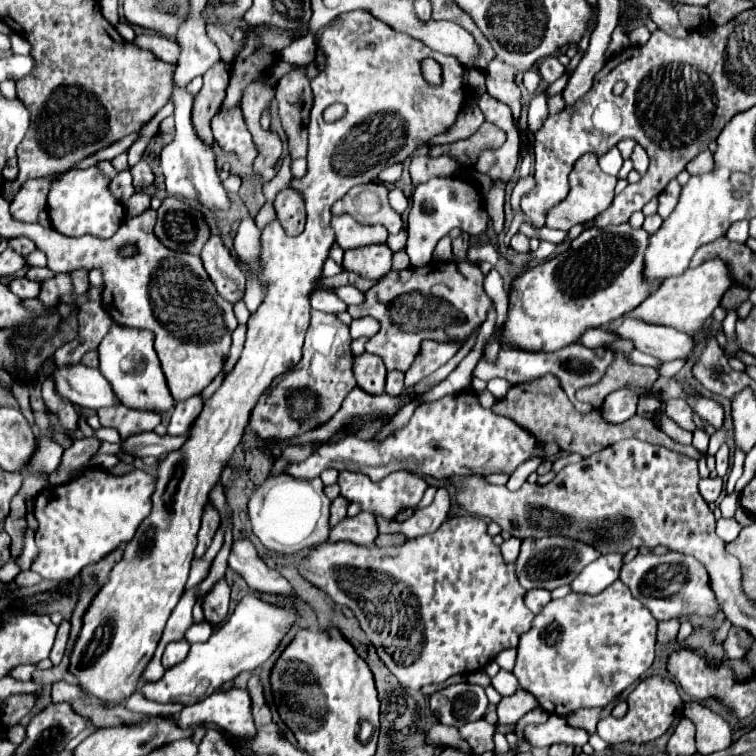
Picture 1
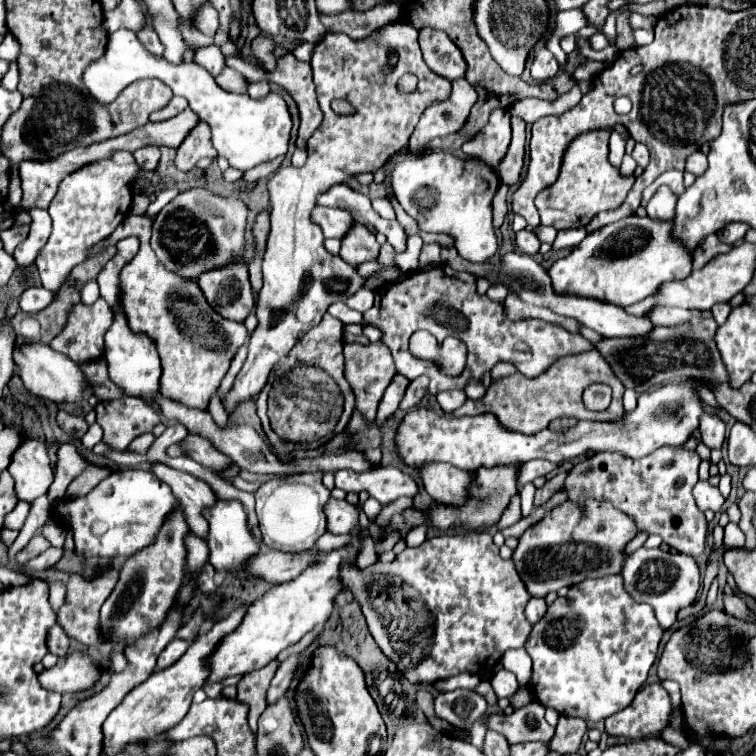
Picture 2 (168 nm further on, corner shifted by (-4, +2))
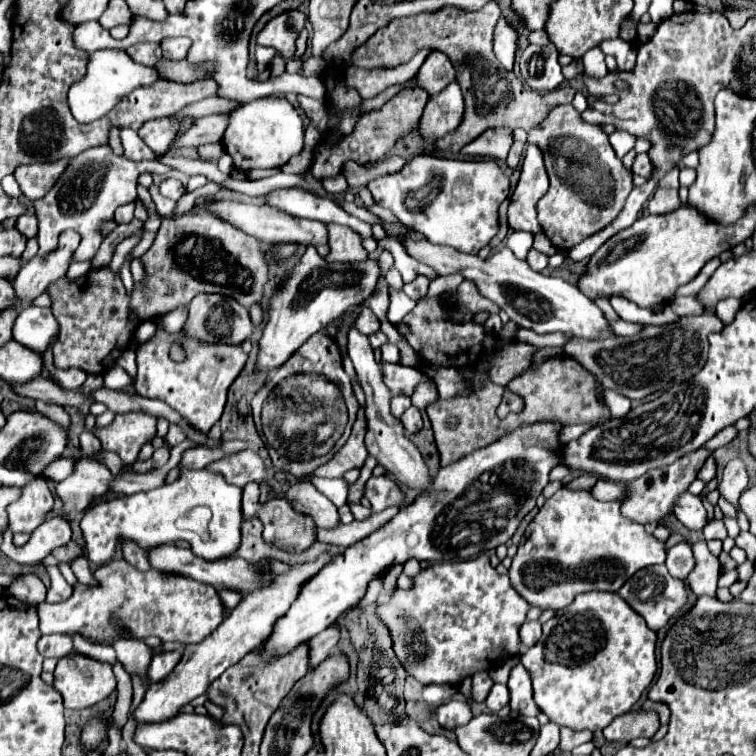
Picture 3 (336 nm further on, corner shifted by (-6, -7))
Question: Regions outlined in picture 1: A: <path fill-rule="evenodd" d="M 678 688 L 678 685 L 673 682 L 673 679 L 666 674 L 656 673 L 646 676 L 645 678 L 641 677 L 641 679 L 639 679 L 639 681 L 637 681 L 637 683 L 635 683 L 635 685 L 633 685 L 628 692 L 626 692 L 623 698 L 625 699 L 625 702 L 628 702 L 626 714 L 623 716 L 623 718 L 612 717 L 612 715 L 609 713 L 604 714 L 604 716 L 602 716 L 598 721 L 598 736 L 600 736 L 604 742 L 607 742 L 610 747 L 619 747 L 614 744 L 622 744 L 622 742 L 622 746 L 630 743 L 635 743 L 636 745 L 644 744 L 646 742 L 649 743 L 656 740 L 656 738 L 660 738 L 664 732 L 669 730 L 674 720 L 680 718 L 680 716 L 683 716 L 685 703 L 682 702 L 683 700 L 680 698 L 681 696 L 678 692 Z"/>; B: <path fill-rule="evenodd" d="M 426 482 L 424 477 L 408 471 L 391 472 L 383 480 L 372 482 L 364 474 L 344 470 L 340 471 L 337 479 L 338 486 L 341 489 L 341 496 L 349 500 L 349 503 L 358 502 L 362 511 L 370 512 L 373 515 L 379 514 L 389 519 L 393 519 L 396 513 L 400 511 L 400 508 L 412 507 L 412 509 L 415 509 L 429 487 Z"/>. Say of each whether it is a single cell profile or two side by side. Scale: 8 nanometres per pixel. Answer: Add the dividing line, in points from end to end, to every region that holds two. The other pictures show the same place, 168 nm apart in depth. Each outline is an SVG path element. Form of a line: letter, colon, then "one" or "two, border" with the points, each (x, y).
A: one
B: one

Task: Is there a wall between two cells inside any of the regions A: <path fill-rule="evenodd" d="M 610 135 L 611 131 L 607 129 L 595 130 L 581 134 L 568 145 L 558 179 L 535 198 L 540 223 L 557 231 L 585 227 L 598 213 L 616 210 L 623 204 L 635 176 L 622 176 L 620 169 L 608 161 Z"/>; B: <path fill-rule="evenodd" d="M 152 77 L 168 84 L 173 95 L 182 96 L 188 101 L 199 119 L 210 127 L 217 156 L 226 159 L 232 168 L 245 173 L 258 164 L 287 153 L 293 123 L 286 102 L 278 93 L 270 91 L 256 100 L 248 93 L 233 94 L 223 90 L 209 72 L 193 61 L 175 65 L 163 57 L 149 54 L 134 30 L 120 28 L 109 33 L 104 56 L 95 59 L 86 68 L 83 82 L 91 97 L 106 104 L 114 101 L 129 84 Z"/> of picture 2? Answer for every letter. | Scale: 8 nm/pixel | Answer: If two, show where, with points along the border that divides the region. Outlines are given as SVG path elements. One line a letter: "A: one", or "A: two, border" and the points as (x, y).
A: one
B: one

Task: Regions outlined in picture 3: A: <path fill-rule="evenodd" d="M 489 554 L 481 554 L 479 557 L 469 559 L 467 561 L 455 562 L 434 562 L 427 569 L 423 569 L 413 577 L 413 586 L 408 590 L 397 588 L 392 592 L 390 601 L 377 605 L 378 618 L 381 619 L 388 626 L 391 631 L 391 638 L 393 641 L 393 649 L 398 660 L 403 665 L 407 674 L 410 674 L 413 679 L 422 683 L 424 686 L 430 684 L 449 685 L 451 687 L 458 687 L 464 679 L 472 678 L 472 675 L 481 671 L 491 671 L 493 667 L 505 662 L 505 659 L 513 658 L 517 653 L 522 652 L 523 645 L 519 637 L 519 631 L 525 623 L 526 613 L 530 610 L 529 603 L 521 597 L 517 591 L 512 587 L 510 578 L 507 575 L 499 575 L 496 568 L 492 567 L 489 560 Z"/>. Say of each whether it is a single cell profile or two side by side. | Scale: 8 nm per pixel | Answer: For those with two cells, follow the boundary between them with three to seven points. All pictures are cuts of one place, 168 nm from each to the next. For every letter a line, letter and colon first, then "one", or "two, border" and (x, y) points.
A: one

